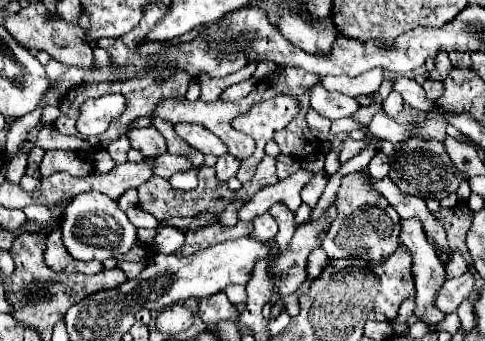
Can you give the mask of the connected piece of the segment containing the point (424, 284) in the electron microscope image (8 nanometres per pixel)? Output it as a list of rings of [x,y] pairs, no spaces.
[[[404,220],[402,242],[412,254],[412,274],[416,288],[416,314],[424,322],[440,322],[444,314],[434,308],[434,292],[444,282],[444,266],[434,246],[426,240],[422,226],[416,220]]]

